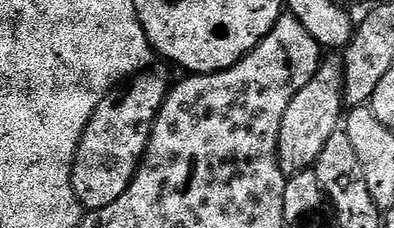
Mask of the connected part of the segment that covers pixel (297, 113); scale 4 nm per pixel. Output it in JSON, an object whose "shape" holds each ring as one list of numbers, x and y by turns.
{"shape":[[328,54,321,59,314,78,310,78,310,82,306,82,306,86,302,86,302,90,298,90,294,98,290,98,290,106,286,106,286,114,282,114,276,151,285,177,315,169,318,154,322,154,330,134,334,134,341,127,342,113,346,108,343,90,344,61,339,55]]}

